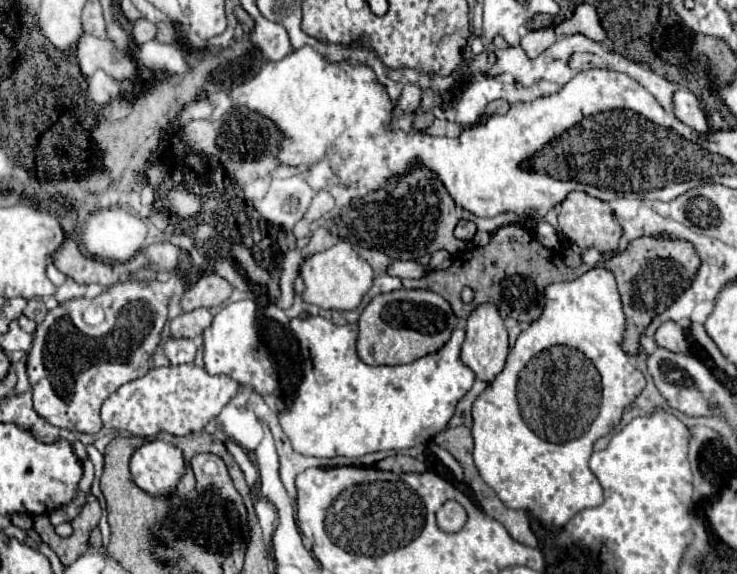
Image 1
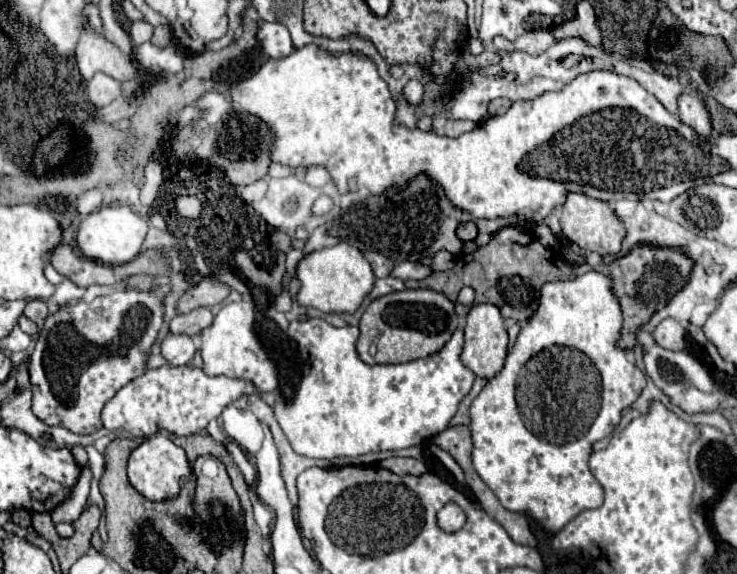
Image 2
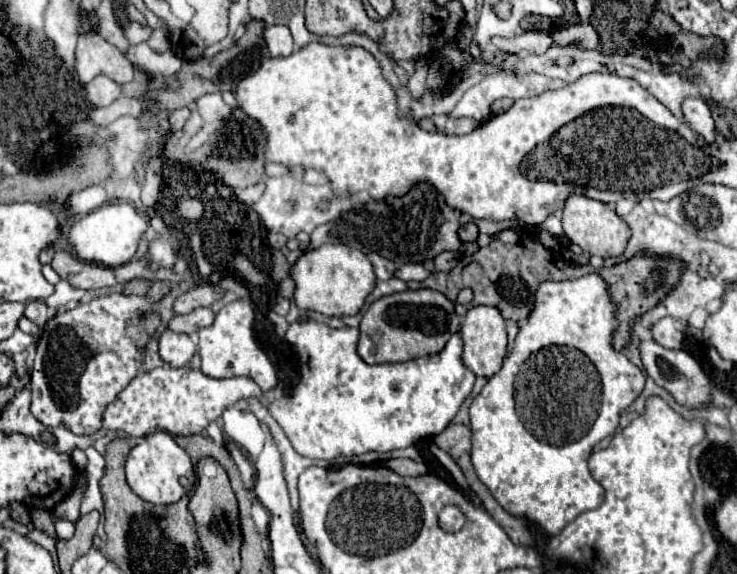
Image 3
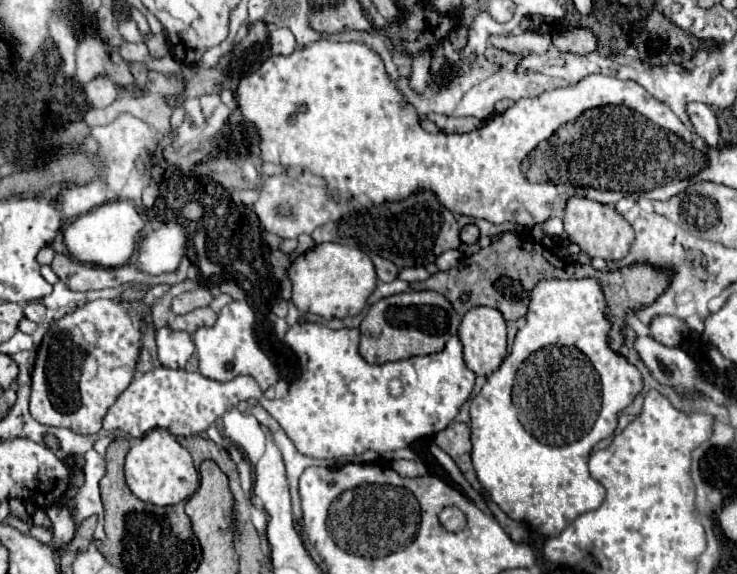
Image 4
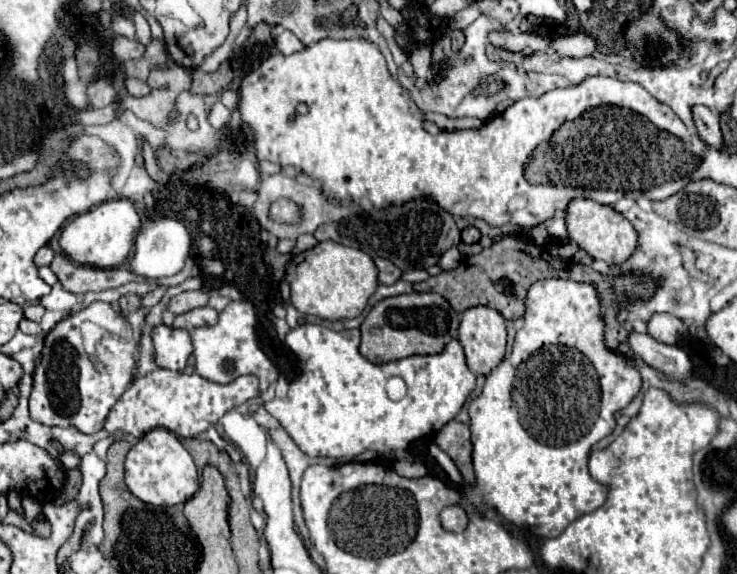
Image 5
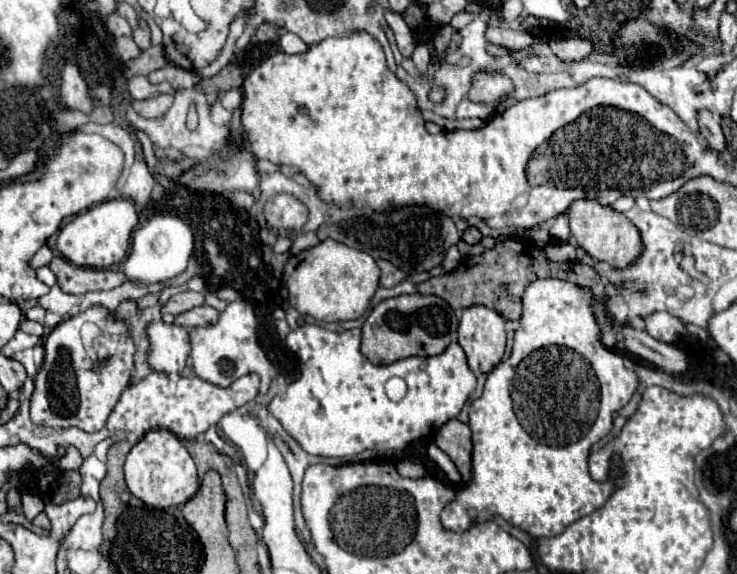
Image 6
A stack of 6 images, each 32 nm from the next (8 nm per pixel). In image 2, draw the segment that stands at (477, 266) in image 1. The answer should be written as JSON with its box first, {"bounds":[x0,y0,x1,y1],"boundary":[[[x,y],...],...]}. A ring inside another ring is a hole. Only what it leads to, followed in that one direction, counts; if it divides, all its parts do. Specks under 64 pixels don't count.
{"bounds":[404,226,588,322],"boundary":[[[506,226],[492,236],[488,246],[478,248],[476,252],[472,252],[472,256],[466,256],[466,260],[460,260],[460,264],[456,264],[456,268],[446,270],[446,272],[432,272],[424,280],[406,280],[404,284],[406,284],[406,288],[430,288],[434,292],[444,294],[454,304],[454,310],[458,316],[468,316],[472,306],[490,302],[500,308],[504,318],[528,322],[536,314],[538,292],[546,282],[576,278],[584,272],[588,272],[588,264],[568,266],[564,260],[554,258],[554,252],[546,250],[528,232],[524,232],[516,226]],[[462,286],[474,288],[476,298],[474,298],[472,306],[462,306],[458,302],[458,292],[462,290]]]}

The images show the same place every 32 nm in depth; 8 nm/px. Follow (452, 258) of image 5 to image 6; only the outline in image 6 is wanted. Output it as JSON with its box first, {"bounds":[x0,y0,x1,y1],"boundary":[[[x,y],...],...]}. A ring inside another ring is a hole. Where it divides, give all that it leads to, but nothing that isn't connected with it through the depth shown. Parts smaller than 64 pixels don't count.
{"bounds":[442,246,460,272],"boundary":[[[452,246],[452,248],[446,252],[446,258],[444,258],[444,262],[442,262],[442,268],[444,268],[446,272],[452,272],[452,270],[458,268],[458,264],[460,264],[460,254],[458,254],[458,248]]]}

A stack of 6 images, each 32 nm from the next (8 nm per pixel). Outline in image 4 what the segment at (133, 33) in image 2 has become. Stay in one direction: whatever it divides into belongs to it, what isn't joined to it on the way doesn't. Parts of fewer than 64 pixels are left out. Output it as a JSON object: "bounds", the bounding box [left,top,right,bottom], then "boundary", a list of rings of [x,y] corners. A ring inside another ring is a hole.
{"bounds":[118,20,144,42],"boundary":[[[124,20],[124,22],[120,22],[120,24],[118,24],[118,30],[120,30],[120,34],[122,34],[128,42],[142,42],[142,40],[144,40],[144,36],[142,36],[142,32],[138,30],[138,24],[136,24],[134,20]]]}

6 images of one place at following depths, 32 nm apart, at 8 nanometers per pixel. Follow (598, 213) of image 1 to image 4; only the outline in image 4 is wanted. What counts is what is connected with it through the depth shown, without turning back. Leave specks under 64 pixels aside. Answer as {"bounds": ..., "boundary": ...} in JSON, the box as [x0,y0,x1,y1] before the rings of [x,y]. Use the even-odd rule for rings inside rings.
{"bounds":[564,196,634,260],"boundary":[[[572,196],[564,208],[564,232],[568,238],[590,256],[600,256],[604,260],[620,260],[628,254],[630,242],[634,240],[632,226],[614,210],[610,204],[600,204],[584,196]]]}

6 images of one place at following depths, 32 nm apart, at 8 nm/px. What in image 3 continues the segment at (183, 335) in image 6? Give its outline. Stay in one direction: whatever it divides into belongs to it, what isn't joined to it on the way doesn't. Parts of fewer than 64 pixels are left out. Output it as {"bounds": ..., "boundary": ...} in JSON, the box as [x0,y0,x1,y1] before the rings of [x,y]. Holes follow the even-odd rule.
{"bounds":[160,330,196,368],"boundary":[[[166,330],[160,338],[160,356],[166,364],[180,368],[190,362],[190,358],[196,352],[196,344],[188,334],[176,334],[172,330]]]}

